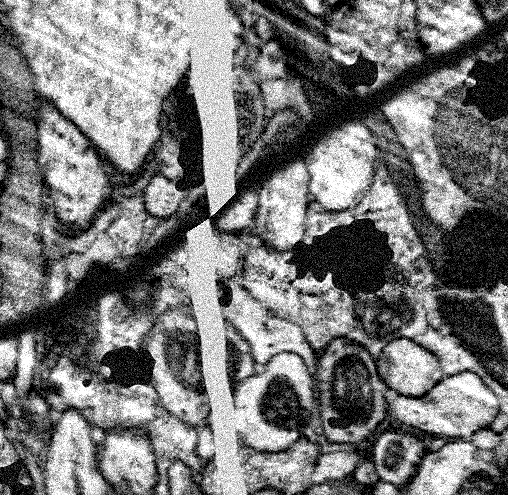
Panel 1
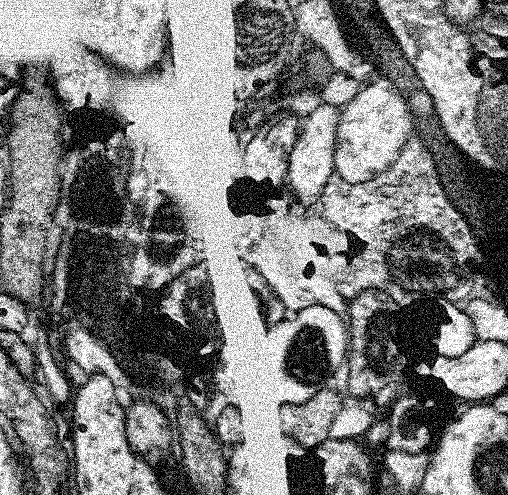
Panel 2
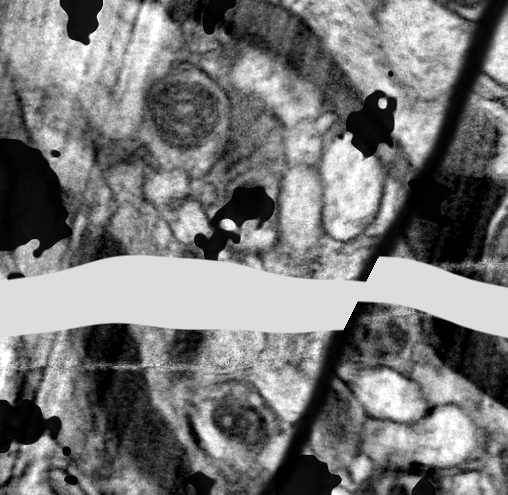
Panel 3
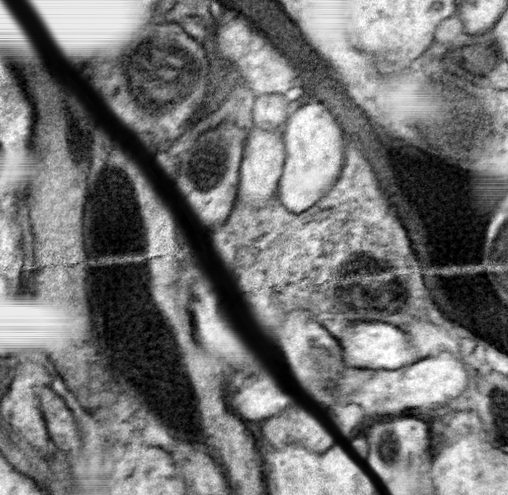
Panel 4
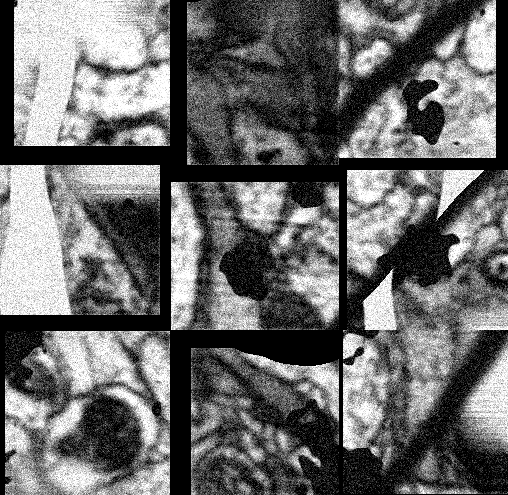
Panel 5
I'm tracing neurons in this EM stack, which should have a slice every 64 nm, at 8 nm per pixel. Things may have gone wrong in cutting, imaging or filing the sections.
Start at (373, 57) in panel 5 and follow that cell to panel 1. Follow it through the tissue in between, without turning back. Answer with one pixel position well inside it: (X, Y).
(162, 197)

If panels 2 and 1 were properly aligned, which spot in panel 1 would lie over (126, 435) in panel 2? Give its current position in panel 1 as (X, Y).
(106, 488)

